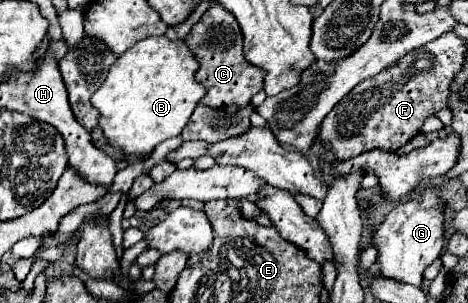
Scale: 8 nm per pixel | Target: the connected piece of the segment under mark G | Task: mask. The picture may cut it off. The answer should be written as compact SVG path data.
M423 190L421 198L397 204L387 218L381 222L373 236L373 246L377 248L377 274L381 278L393 278L403 284L423 286L423 272L441 256L443 250L443 222L445 216L441 212L443 200L435 190Z

